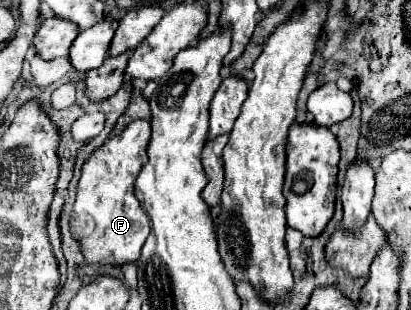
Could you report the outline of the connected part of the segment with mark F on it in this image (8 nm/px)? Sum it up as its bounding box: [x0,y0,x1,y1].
[71,120,151,264]

